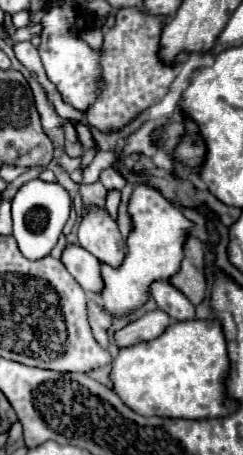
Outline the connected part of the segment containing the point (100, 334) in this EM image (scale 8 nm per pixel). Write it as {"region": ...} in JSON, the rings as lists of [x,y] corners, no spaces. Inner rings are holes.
{"region":[[[94,296],[88,300],[88,324],[92,328],[94,340],[102,348],[108,348],[108,344],[110,344],[110,316],[100,308],[100,304],[96,302]]]}

